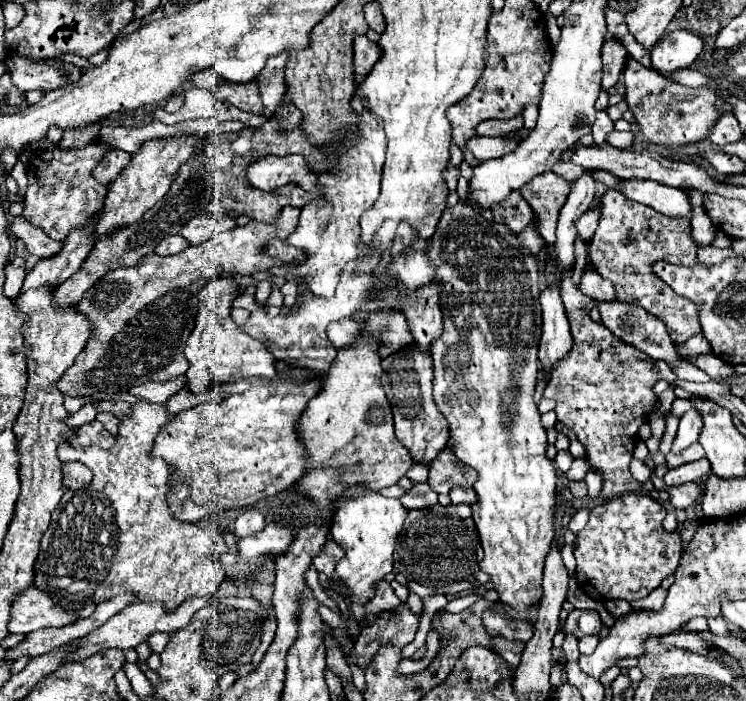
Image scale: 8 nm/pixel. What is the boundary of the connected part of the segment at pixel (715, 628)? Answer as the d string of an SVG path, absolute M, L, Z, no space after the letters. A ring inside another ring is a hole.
M707 617L707 625L715 635L729 635L729 629L723 617Z

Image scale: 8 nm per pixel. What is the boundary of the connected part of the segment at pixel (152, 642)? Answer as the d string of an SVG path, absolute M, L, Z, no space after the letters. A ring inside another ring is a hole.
M155 632L147 639L147 643L153 649L153 653L161 653L167 647L167 643L169 643L169 633Z

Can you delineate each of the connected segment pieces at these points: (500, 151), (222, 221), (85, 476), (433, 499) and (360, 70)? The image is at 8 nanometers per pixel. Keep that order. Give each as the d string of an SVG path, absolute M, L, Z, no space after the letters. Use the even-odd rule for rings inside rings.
M471 137L467 141L467 149L475 155L479 163L485 163L489 159L503 157L505 153L511 153L515 149L517 141L505 141L505 137Z
M201 213L193 217L193 221L187 221L181 229L181 235L189 241L189 245L201 245L203 241L211 239L215 233L229 231L237 227L237 221L229 215L213 215L213 213Z
M65 463L65 477L63 485L69 490L79 490L89 485L91 481L91 469L83 463Z
M417 483L401 497L401 503L405 509L423 509L437 503L437 493L429 487L429 483Z
M357 35L353 41L353 67L355 81L365 81L373 65L381 59L381 49L377 43L371 43L365 35Z

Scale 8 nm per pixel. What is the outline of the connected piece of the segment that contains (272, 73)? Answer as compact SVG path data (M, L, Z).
M285 53L269 57L265 63L265 69L257 77L257 85L261 91L263 105L265 105L265 117L271 117L275 113L277 103L287 91L283 71L285 71Z

